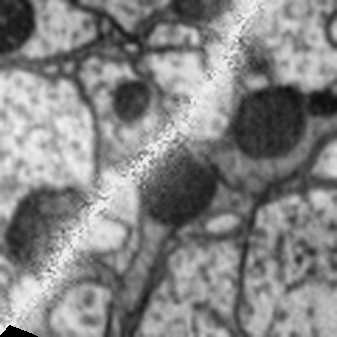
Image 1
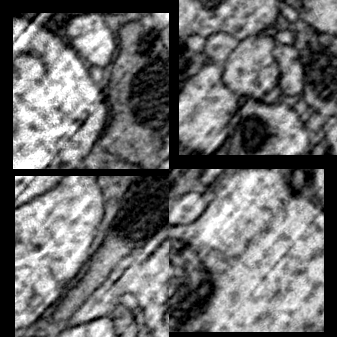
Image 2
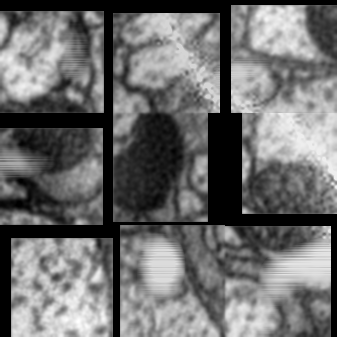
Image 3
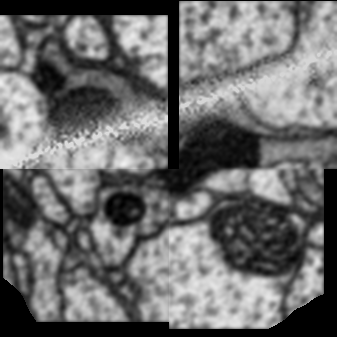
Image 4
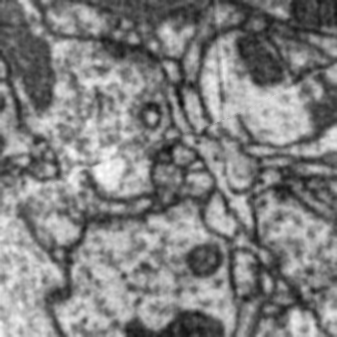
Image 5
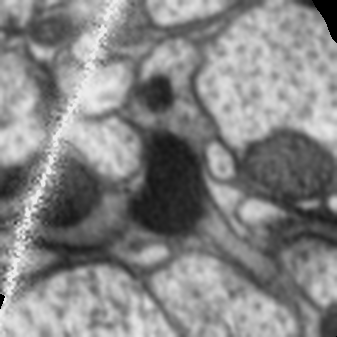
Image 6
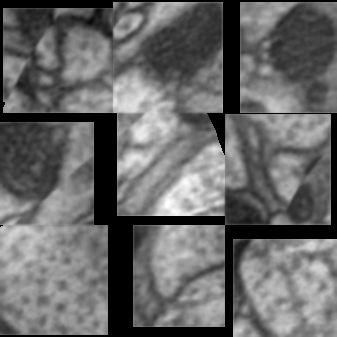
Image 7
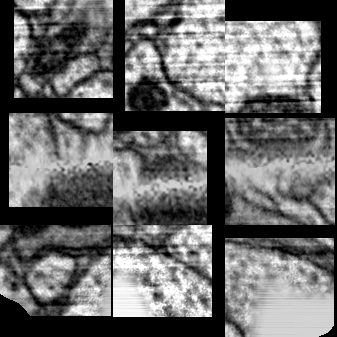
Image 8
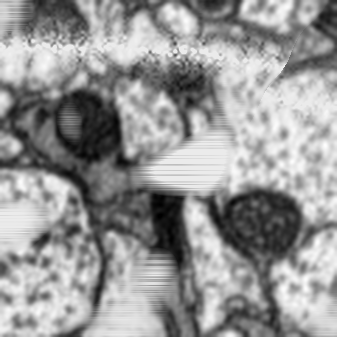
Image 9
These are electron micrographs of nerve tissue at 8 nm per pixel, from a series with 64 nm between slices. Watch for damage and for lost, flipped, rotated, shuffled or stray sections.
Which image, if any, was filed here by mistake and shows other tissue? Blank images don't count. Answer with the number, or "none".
5

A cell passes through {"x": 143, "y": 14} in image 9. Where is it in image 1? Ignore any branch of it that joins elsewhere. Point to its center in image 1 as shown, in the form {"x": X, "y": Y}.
{"x": 177, "y": 72}

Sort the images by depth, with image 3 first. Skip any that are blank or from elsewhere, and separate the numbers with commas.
3, 6, 1, 4, 8, 2, 7, 9

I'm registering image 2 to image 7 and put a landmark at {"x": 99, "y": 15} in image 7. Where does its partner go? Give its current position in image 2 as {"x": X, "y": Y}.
{"x": 237, "y": 103}

